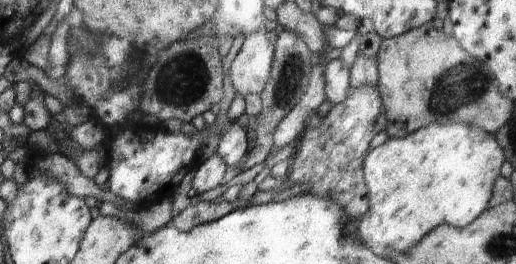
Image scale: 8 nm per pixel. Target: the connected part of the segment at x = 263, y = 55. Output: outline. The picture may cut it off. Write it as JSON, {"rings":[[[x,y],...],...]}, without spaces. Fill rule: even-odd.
{"rings":[[[279,28],[274,34],[268,34],[267,30],[261,29],[260,32],[245,37],[229,68],[231,84],[237,94],[245,97],[247,94],[263,92],[272,76],[277,36]]]}

